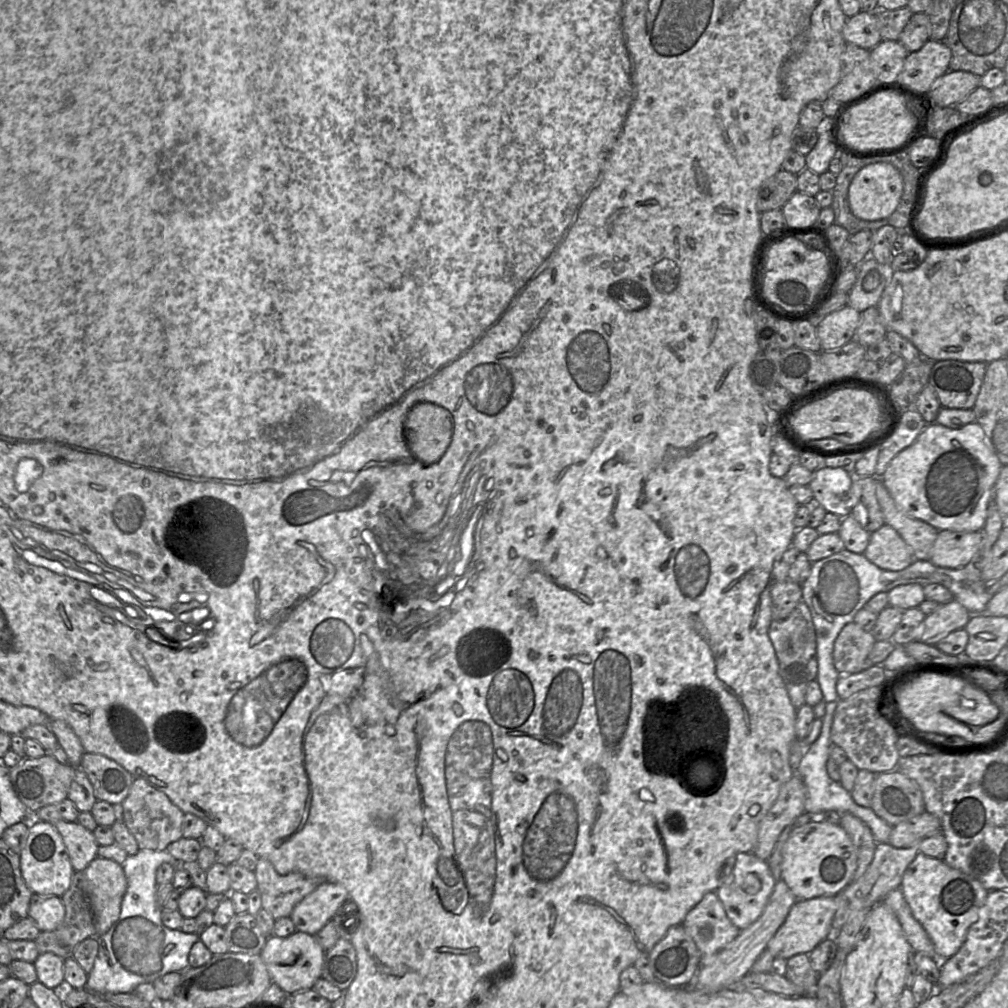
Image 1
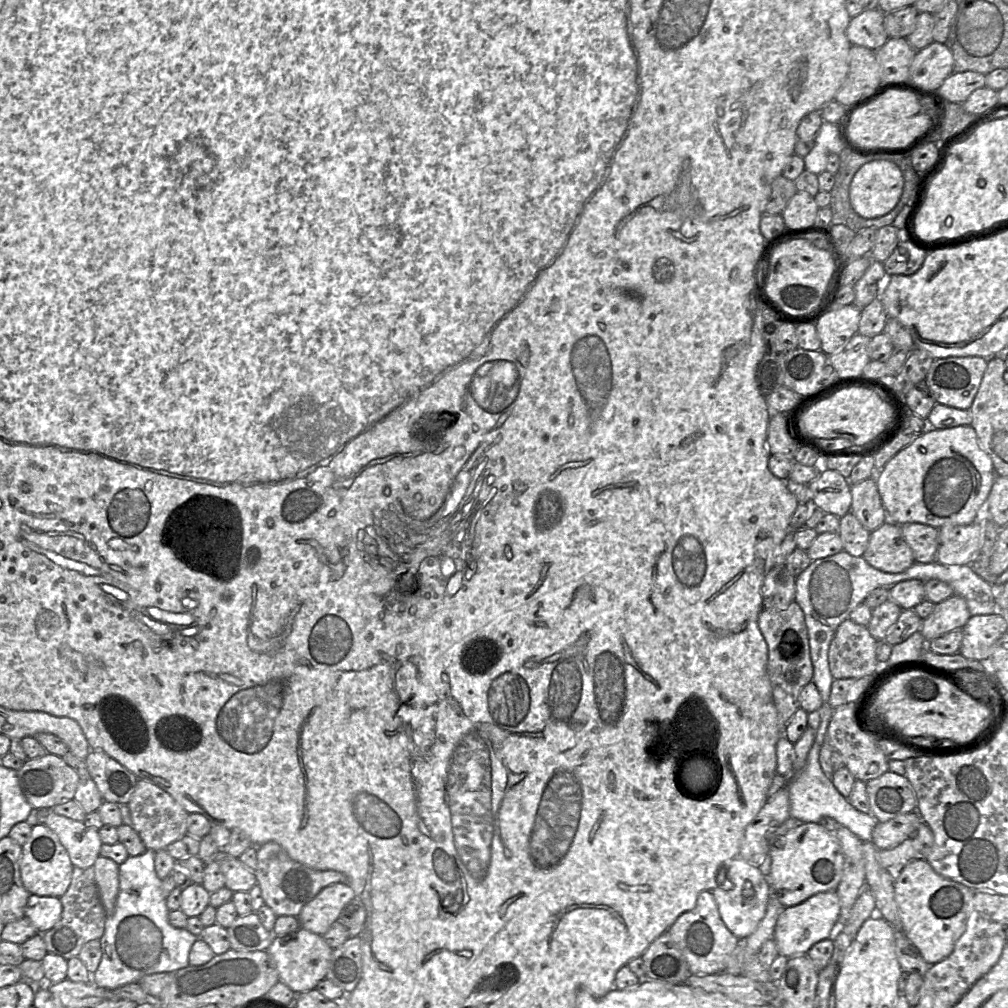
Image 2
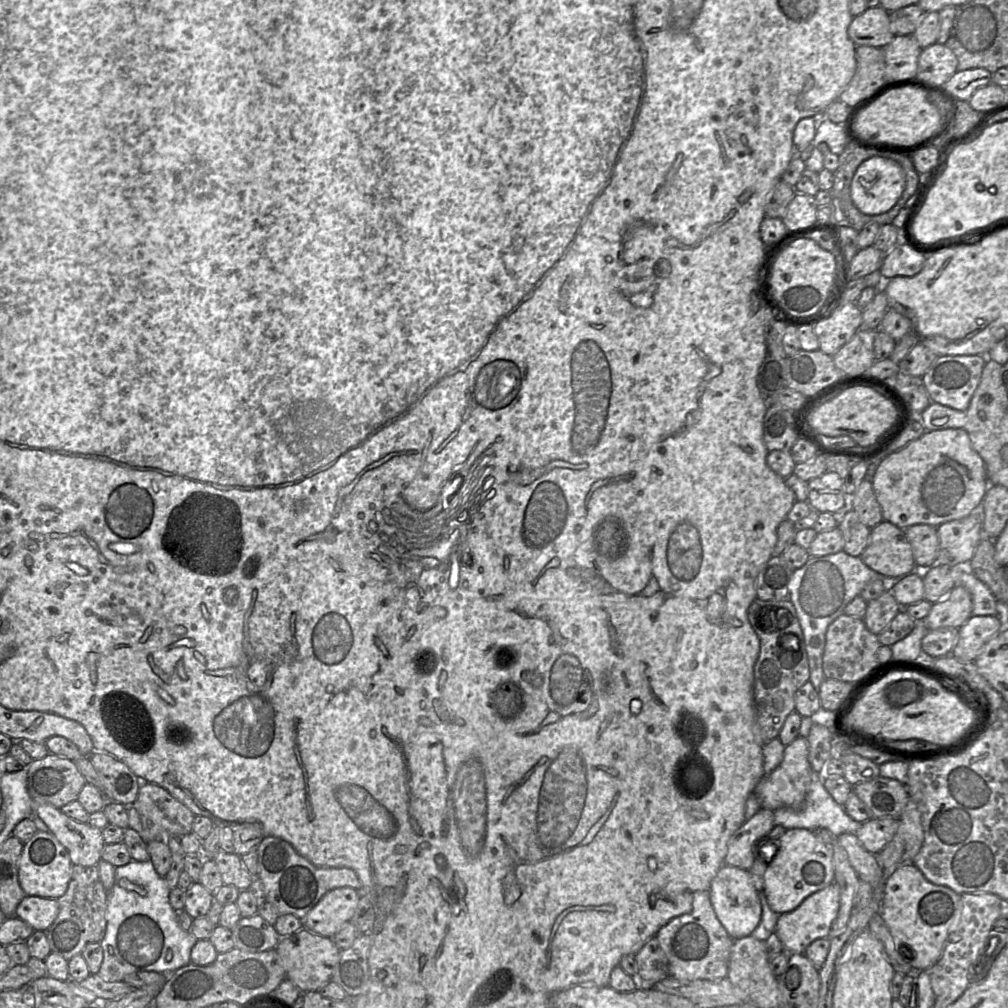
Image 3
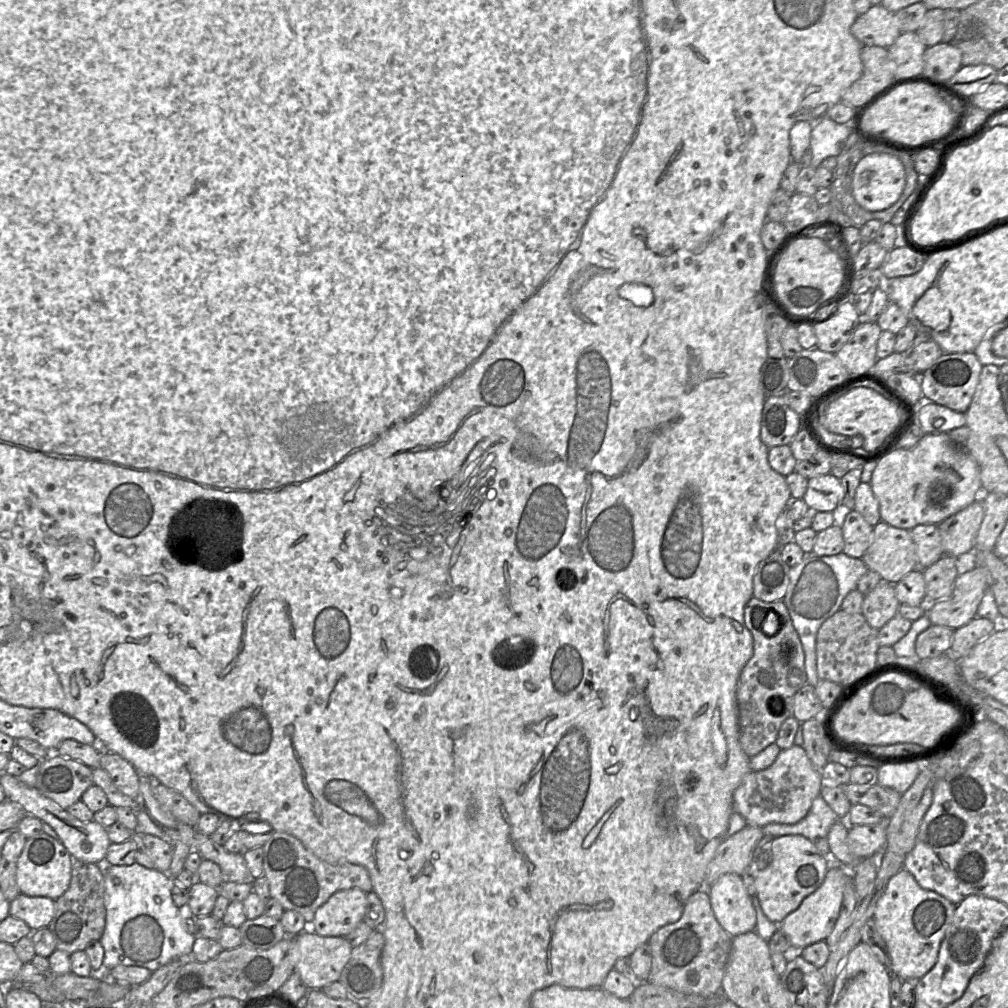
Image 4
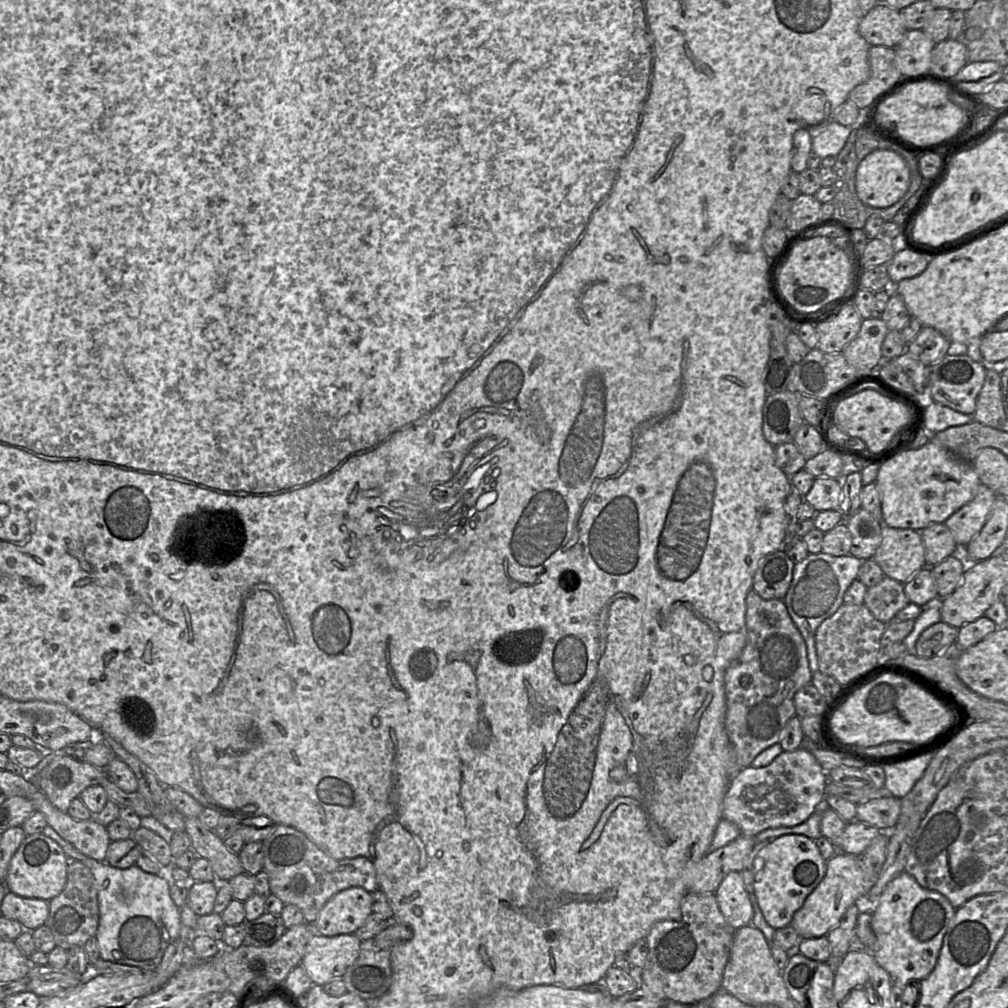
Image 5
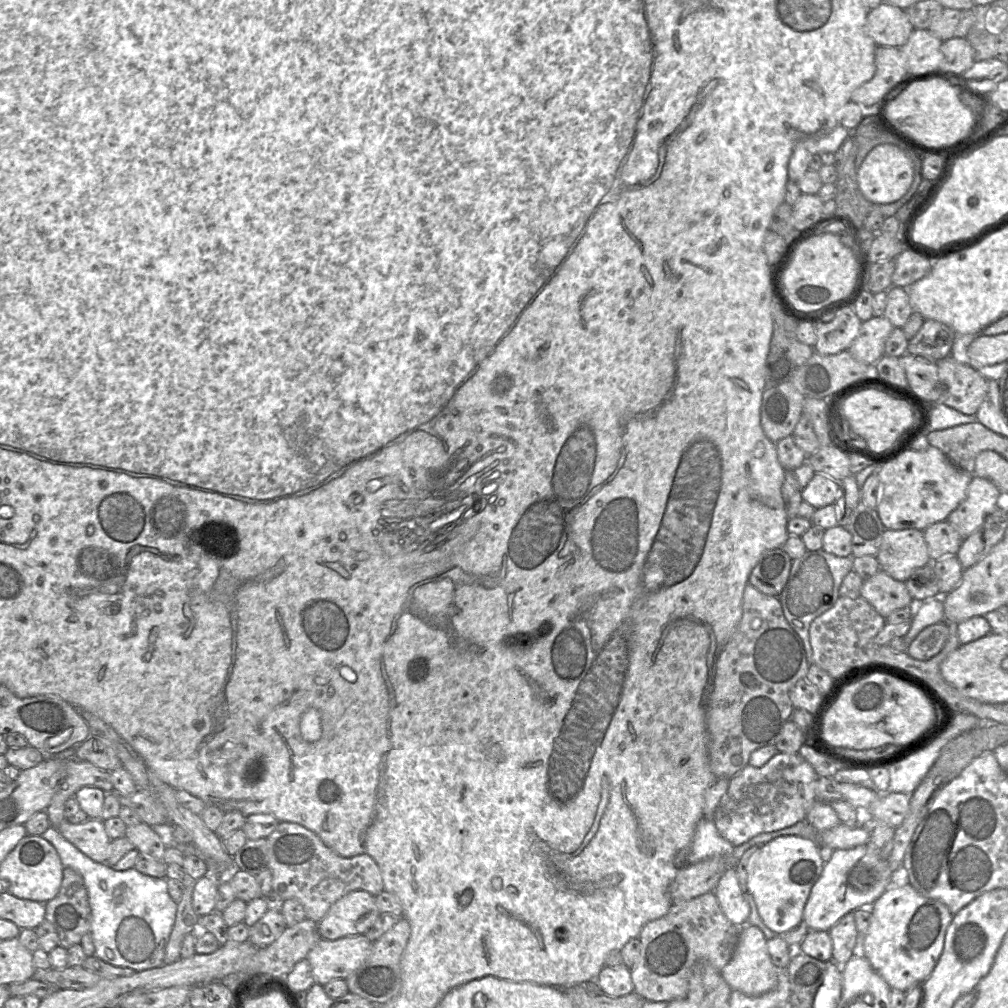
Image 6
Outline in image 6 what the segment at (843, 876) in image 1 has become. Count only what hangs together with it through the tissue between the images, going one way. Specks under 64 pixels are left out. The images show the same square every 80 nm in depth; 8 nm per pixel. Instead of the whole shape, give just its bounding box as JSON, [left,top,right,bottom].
[748,835,824,934]

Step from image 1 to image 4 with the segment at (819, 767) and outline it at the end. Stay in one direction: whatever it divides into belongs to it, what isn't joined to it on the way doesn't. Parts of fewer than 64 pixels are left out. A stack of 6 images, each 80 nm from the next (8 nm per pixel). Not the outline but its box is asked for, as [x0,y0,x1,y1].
[762,795,839,841]

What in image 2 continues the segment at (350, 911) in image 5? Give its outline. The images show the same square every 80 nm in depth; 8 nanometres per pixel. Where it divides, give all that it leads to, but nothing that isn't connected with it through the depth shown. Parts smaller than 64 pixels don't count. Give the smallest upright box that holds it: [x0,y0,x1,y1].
[297,883,354,936]

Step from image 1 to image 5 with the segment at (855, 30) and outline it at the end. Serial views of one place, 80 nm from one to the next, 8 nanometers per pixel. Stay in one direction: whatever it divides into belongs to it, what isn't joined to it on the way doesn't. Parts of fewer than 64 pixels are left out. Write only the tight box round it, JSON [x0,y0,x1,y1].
[858,2,907,48]

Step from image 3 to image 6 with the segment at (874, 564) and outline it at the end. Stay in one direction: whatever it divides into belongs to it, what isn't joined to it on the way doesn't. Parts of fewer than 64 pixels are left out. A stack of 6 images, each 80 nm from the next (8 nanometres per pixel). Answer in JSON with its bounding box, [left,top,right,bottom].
[876,529,932,582]

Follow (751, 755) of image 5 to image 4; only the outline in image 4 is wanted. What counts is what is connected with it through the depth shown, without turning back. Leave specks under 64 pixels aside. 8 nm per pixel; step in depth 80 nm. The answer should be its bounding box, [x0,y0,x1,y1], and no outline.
[736,597,807,758]

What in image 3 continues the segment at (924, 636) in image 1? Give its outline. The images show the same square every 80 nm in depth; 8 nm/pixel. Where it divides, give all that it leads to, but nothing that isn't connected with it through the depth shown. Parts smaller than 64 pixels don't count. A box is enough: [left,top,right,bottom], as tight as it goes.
[925,586,973,630]

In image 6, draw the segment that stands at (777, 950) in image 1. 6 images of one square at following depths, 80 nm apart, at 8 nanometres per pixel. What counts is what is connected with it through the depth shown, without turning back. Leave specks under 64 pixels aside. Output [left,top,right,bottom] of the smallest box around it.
[802,844,898,932]

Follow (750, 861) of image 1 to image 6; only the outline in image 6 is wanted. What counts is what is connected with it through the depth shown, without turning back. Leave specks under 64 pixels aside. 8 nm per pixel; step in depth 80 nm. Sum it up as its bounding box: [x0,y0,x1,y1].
[713,868,750,926]

